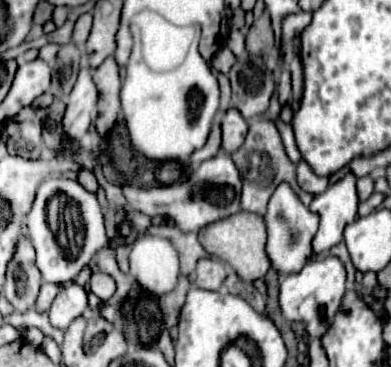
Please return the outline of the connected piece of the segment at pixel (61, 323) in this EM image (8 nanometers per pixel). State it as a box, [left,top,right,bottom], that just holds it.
[49,285,87,329]

